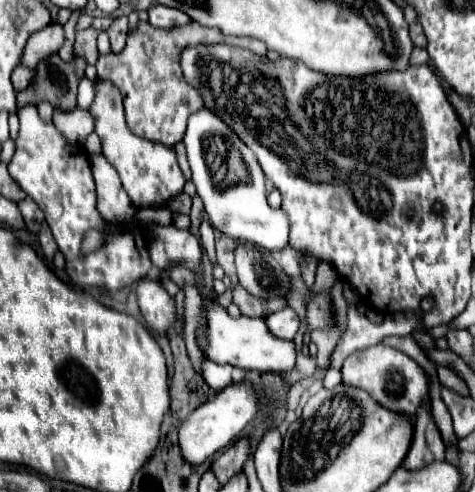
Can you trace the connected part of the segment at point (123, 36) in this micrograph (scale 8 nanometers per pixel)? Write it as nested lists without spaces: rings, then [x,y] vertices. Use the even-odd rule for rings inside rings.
[[[119,16],[113,20],[113,24],[107,30],[109,42],[111,42],[111,52],[121,52],[125,48],[127,40],[127,16]]]

